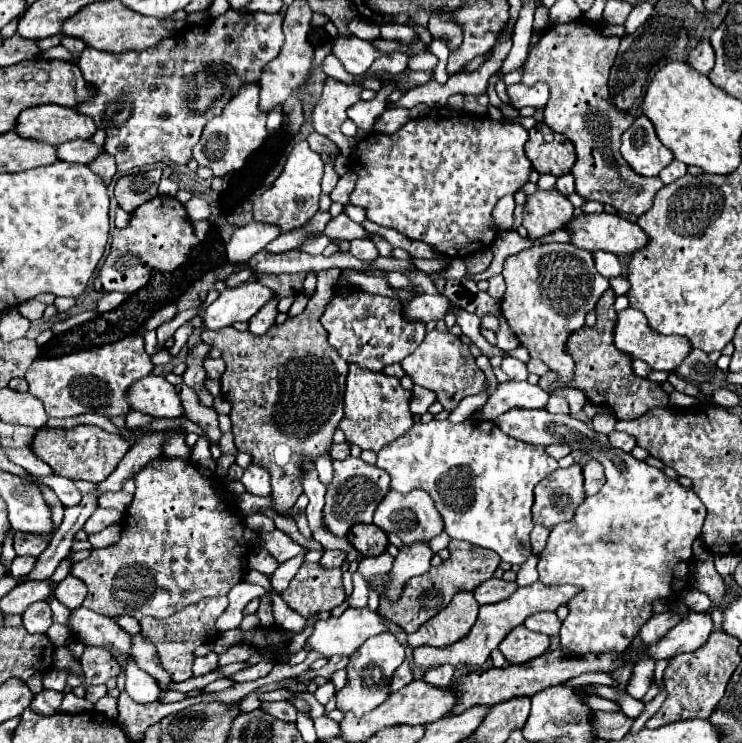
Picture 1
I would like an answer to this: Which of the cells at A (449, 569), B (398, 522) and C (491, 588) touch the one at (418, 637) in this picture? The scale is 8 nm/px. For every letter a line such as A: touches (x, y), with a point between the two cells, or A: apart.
A: touches (441, 610)
B: apart
C: touches (475, 598)

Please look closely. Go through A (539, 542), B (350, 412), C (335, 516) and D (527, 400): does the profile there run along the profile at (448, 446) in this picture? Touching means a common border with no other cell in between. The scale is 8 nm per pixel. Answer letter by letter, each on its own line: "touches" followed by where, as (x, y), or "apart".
A: touches (529, 539)
B: touches (396, 437)
C: touches (385, 471)
D: touches (483, 420)

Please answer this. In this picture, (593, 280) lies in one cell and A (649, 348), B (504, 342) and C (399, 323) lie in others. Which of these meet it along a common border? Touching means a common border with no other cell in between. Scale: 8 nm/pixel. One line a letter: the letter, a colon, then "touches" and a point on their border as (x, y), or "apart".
A: apart
B: touches (511, 328)
C: apart

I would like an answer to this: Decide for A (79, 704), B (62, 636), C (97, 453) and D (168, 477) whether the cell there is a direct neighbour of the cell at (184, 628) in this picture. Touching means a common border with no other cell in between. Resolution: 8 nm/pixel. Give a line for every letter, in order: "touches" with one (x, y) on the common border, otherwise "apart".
A: apart
B: apart
C: apart
D: touches (183, 608)

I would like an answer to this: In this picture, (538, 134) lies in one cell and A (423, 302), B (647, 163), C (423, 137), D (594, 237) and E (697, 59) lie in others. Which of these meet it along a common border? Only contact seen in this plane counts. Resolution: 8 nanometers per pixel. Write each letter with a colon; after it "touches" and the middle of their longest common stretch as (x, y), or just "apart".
A: apart
B: apart
C: touches (525, 152)
D: apart
E: apart

